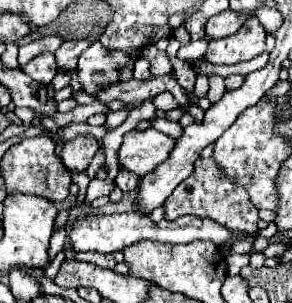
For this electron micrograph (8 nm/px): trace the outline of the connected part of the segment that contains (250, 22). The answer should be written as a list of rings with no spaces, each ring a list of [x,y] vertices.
[[[257,17],[247,19],[235,35],[209,43],[205,59],[213,65],[239,63],[239,61],[253,59],[265,51],[265,37],[267,33],[263,25],[259,23],[259,19]]]

